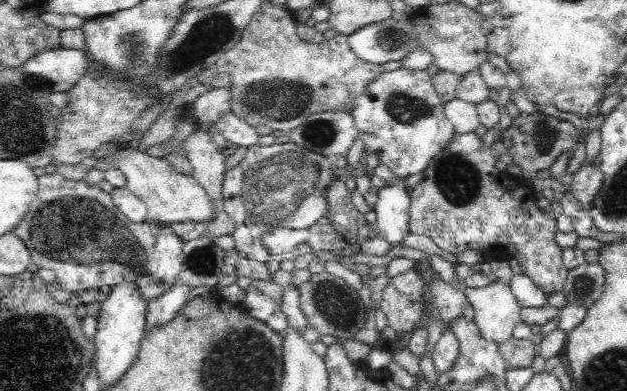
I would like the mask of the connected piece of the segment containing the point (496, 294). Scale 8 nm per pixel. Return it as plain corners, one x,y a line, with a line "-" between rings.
494,278
484,288
465,287
464,281
457,284
474,308
474,322
485,341
496,345
509,341
516,324
522,321
521,305
509,283

